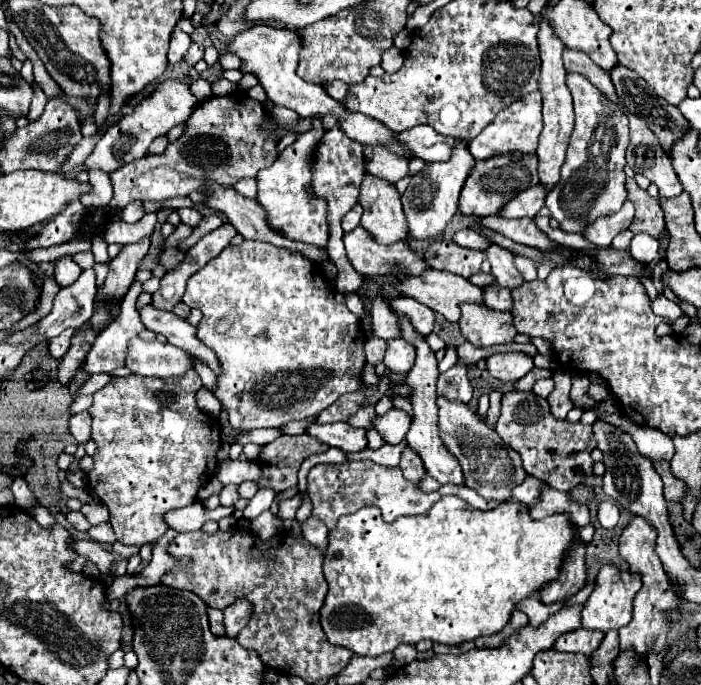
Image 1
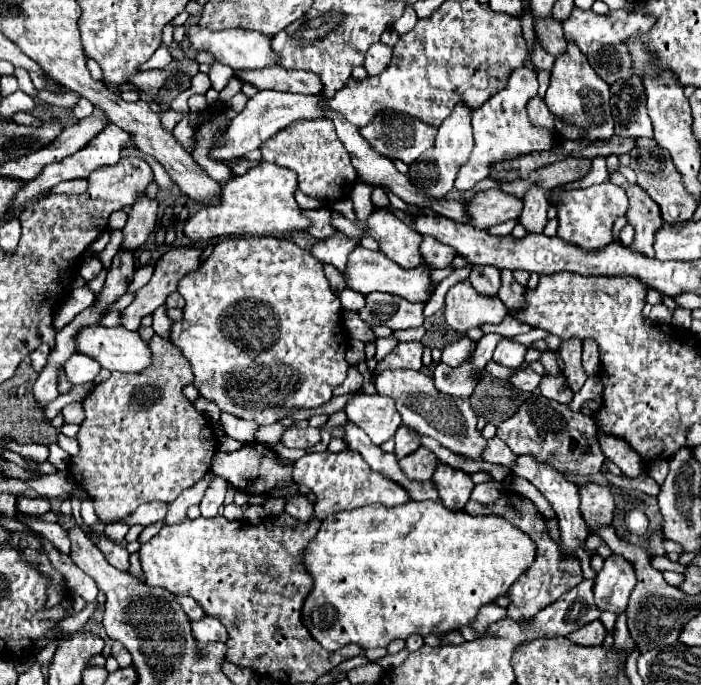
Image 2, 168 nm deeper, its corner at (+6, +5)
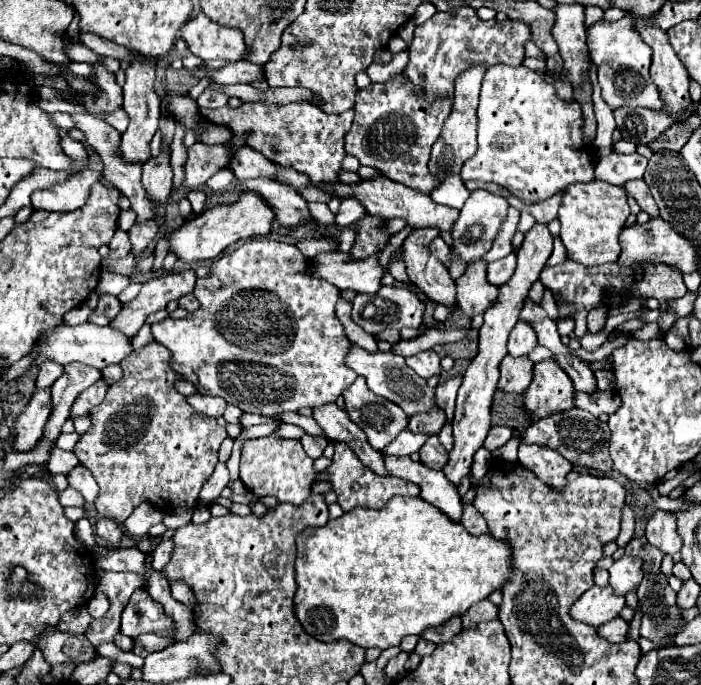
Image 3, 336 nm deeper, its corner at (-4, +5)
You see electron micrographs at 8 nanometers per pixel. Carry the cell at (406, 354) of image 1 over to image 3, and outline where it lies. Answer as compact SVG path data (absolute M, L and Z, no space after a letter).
M424 351L424 353L418 353L414 357L408 357L406 363L424 379L430 379L430 377L442 373L440 357L434 351Z

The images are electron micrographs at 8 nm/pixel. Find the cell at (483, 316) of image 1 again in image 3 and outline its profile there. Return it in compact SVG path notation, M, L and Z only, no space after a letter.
M476 259L466 265L464 275L456 279L458 291L458 309L466 317L482 315L498 295L498 287L486 279L486 261Z

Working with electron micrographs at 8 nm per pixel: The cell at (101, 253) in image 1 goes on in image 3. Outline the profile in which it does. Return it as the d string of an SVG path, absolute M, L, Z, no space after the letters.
M108 294L102 295L99 298L98 305L96 305L96 309L88 317L88 321L96 323L96 325L110 325L110 321L118 315L121 308L122 303L117 297Z

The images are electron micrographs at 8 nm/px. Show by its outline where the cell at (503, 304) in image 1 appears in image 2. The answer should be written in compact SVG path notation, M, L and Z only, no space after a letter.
M474 265L470 271L470 283L478 293L488 295L488 297L496 297L498 287L500 287L500 271L496 267Z

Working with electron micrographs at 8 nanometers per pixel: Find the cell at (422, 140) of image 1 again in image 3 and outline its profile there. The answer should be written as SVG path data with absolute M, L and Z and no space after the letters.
M396 75L384 83L372 83L356 93L354 121L350 131L344 135L344 151L380 171L384 177L402 183L414 191L430 195L440 179L430 173L430 149L440 135L440 127L452 111L450 99L426 101L422 87L414 85L406 75Z

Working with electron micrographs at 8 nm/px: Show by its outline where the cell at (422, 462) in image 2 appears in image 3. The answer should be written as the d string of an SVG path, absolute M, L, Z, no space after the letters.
M432 435L432 437L424 443L424 447L420 449L420 461L422 461L428 469L436 469L436 471L440 471L442 465L448 461L448 453L446 453L446 449L440 445L440 441L438 441L436 435Z

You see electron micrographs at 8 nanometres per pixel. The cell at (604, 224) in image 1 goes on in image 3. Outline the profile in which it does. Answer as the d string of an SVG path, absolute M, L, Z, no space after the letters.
M590 181L590 183L574 183L566 187L562 195L562 205L558 211L560 219L560 239L568 251L568 259L580 265L602 265L612 263L620 255L618 235L630 215L630 207L626 201L626 191L622 187Z

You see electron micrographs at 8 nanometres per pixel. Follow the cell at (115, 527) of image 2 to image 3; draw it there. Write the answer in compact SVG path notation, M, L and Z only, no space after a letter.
M142 503L140 507L136 507L136 511L132 511L132 515L124 521L124 527L130 535L134 537L142 537L148 533L148 529L156 523L162 523L164 513L156 507L152 507L150 503Z

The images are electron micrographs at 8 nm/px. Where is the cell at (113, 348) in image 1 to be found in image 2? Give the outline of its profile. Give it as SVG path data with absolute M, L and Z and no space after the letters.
M74 353L66 365L66 377L70 383L84 383L84 381L94 381L94 377L100 373L100 363L84 353Z

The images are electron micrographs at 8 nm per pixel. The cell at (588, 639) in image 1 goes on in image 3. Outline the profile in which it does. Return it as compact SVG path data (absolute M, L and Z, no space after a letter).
M616 617L604 625L598 627L598 633L600 637L608 639L610 643L624 643L626 641L626 633L628 633L628 623L622 619L622 617Z

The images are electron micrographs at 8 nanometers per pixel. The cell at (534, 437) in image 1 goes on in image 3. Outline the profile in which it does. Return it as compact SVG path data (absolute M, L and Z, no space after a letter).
M572 409L572 411L556 413L548 419L540 419L536 423L528 425L522 433L522 441L552 447L564 459L568 459L572 465L596 469L600 473L606 473L612 469L612 459L608 453L608 445L610 445L608 425L602 423L600 419L596 419L594 415L588 415L588 411L584 411L584 409Z

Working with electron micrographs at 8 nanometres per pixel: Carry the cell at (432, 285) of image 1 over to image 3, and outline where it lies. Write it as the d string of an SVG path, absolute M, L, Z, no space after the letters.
M332 251L310 257L308 261L312 265L310 269L312 277L324 279L334 287L338 287L340 291L352 289L356 293L372 295L382 287L380 279L384 275L384 269L380 267L376 257L366 259L362 263L354 263L350 253Z

